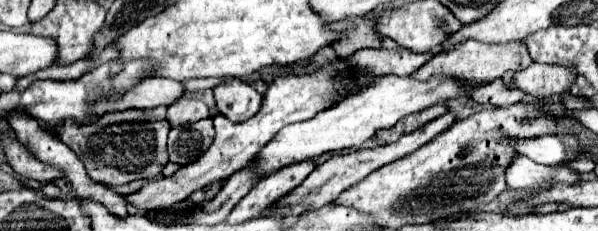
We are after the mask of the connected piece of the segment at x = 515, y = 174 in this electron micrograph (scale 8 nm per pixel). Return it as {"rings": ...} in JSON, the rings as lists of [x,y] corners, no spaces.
{"rings":[[[516,156],[510,166],[506,168],[506,184],[514,190],[526,190],[526,188],[542,188],[544,184],[556,184],[556,182],[580,182],[578,174],[560,166],[550,168],[544,164],[536,164],[534,160],[528,160],[524,156]]]}

